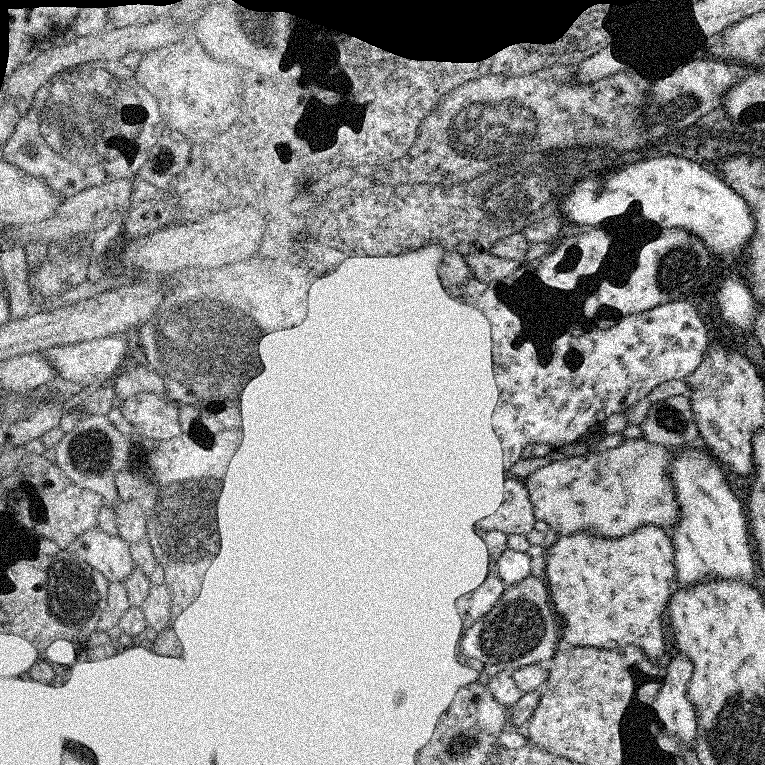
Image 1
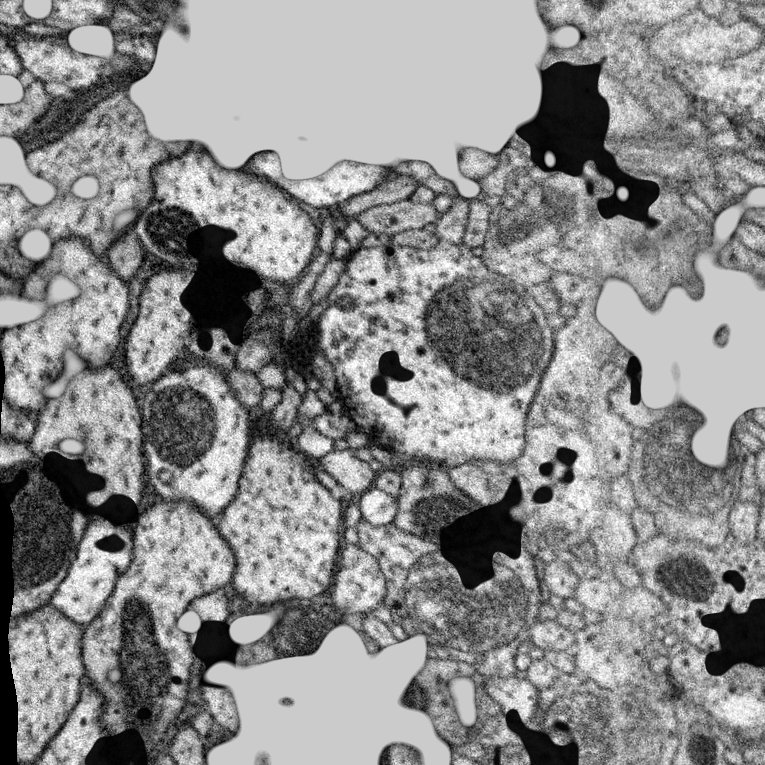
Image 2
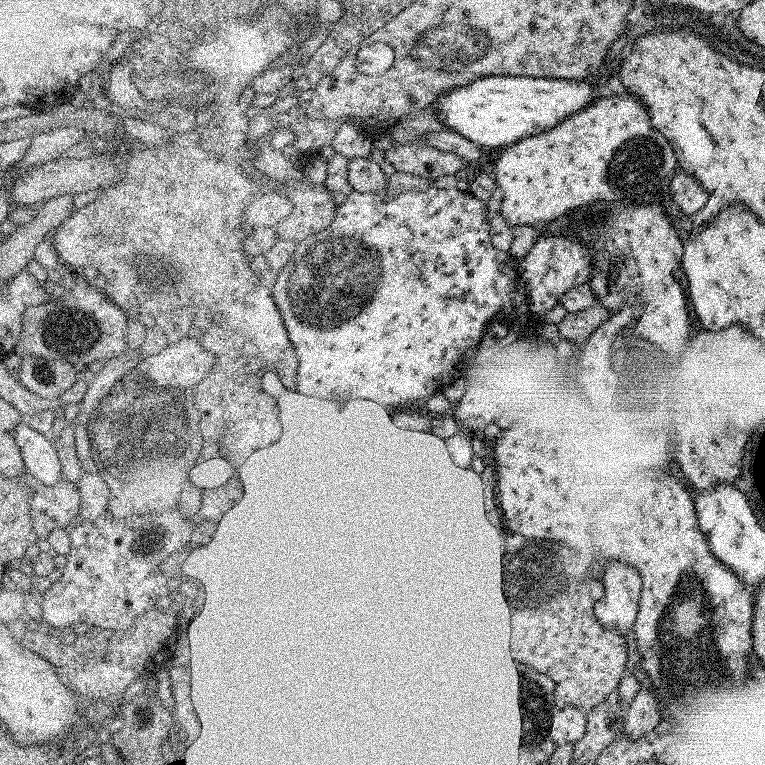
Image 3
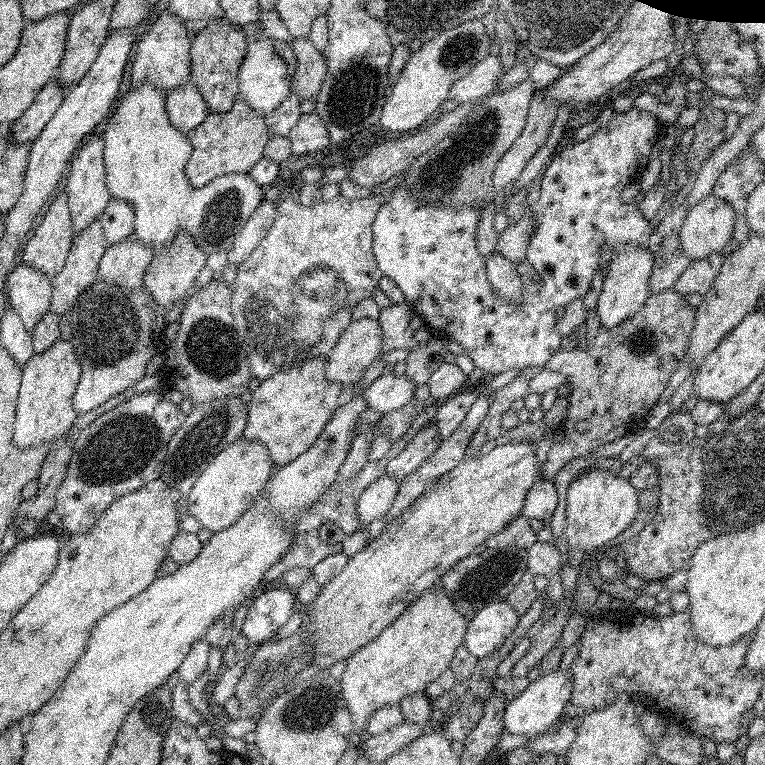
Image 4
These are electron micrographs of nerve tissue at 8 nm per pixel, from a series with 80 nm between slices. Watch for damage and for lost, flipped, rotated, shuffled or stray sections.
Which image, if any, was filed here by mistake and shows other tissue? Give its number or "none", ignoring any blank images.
4

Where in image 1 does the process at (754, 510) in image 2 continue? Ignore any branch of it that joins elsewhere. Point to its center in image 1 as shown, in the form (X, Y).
(154, 608)

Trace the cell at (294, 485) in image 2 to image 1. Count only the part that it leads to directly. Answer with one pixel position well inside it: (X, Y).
(607, 593)

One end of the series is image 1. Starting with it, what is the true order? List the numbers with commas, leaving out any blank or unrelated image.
1, 3, 2

